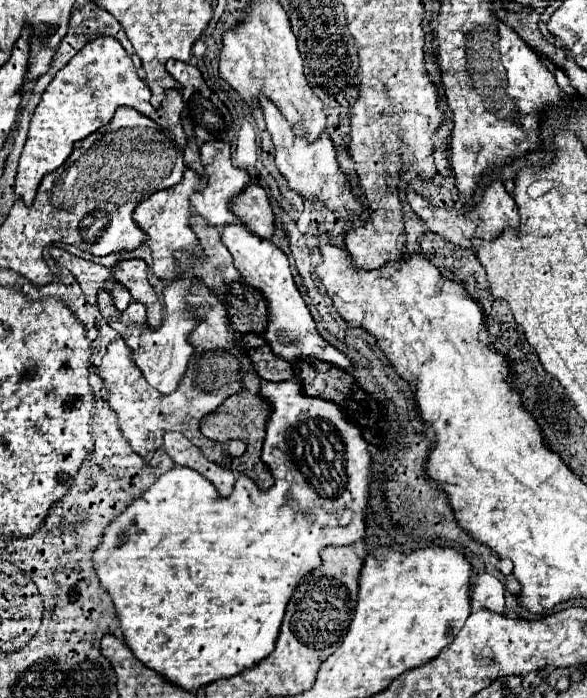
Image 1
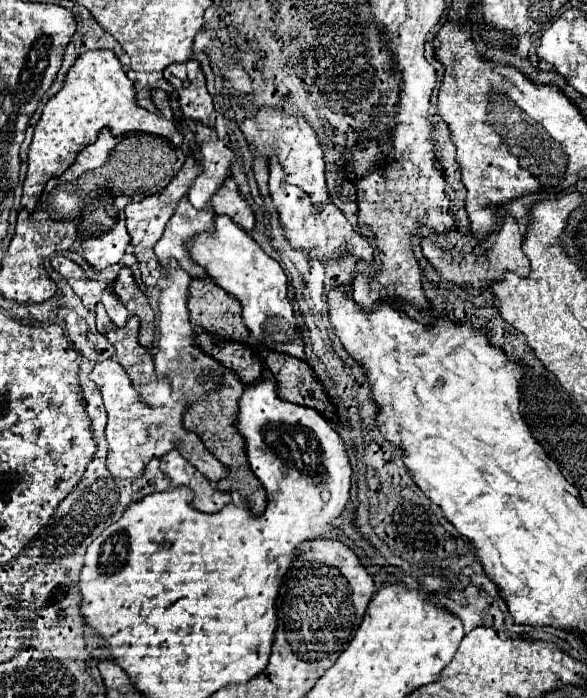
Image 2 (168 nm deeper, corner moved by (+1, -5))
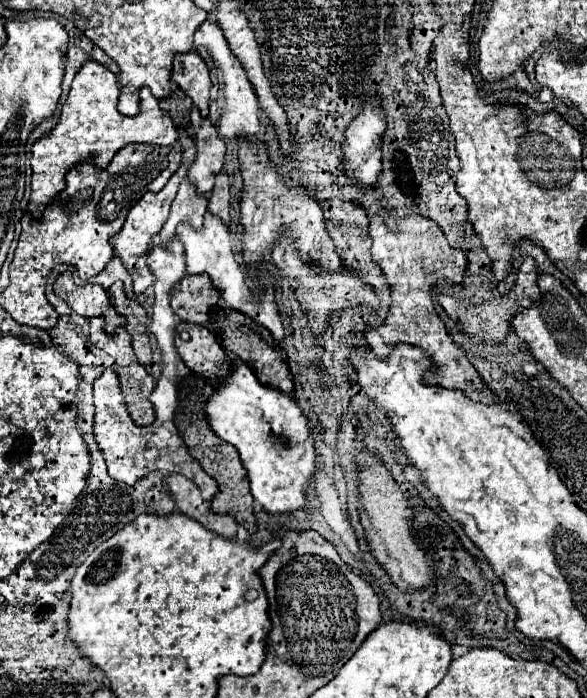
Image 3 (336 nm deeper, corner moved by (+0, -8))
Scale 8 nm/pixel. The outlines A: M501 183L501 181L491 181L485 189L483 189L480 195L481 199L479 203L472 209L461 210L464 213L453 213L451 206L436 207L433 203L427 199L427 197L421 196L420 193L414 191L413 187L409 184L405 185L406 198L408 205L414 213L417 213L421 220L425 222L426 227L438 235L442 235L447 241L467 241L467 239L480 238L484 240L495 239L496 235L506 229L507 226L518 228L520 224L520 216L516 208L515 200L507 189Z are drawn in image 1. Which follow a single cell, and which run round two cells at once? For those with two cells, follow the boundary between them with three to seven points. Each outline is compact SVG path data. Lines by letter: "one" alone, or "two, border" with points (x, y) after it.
A: one

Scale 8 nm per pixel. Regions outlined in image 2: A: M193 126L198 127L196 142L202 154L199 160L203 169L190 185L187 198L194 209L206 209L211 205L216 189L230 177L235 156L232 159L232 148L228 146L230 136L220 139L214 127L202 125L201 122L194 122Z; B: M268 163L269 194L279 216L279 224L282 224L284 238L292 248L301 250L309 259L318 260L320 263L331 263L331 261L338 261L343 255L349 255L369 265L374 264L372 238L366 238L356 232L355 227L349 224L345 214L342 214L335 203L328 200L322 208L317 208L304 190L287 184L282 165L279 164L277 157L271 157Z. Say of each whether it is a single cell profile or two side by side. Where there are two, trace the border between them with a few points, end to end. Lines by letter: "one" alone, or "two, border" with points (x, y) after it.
A: one
B: one

